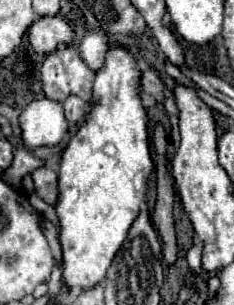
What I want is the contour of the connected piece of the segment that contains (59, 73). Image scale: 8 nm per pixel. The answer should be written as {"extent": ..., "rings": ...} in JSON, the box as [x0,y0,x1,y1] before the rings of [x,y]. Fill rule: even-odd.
{"extent":[40,44,96,102],"rings":[[[62,44],[50,52],[40,68],[44,94],[50,100],[64,102],[70,94],[92,102],[92,82],[96,72],[82,60],[76,44]]]}

